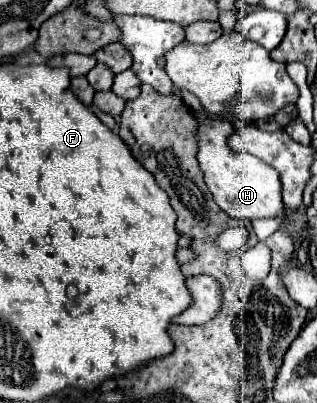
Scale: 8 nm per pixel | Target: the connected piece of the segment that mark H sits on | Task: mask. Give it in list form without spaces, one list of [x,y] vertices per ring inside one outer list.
[[[196,116],[198,120],[198,162],[200,162],[200,170],[204,174],[204,184],[208,186],[214,202],[232,218],[248,218],[248,220],[254,220],[254,218],[280,218],[284,220],[286,218],[286,212],[284,212],[284,202],[282,202],[282,186],[280,186],[280,174],[276,174],[276,170],[272,170],[272,166],[268,166],[266,162],[262,162],[260,158],[252,156],[252,154],[236,154],[228,148],[226,140],[228,136],[234,132],[234,126],[228,122],[228,120],[218,120],[218,118],[206,118],[202,120],[200,116]]]

